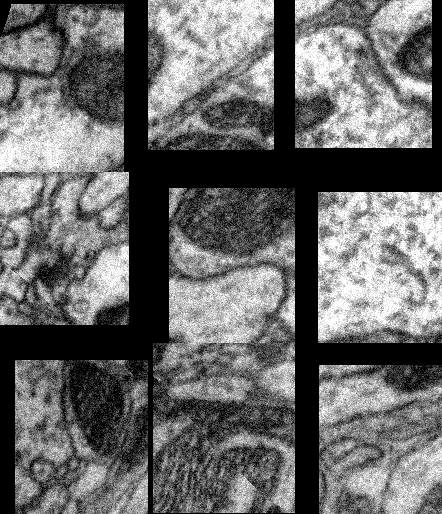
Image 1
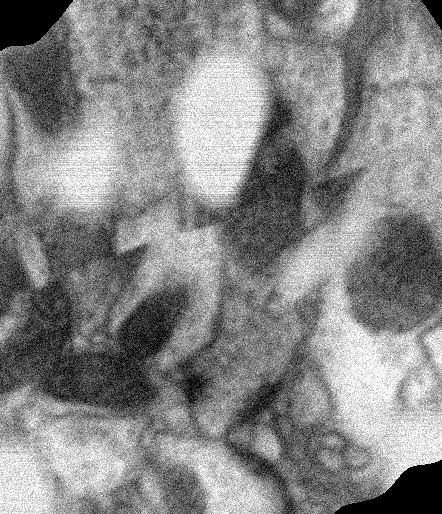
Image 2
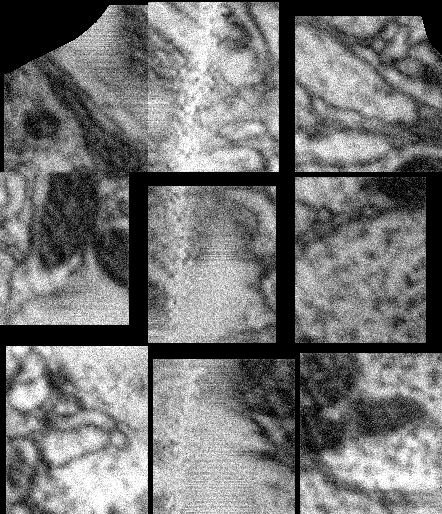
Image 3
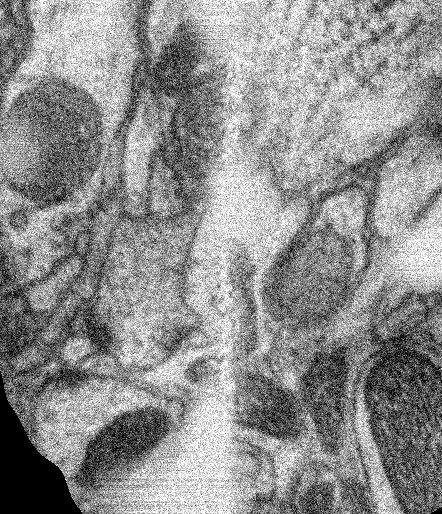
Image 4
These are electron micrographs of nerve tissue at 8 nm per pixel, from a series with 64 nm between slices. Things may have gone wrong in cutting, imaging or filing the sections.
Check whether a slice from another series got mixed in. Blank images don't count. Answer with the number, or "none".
none

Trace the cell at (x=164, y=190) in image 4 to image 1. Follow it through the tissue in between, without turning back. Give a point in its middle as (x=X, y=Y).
(x=111, y=215)

